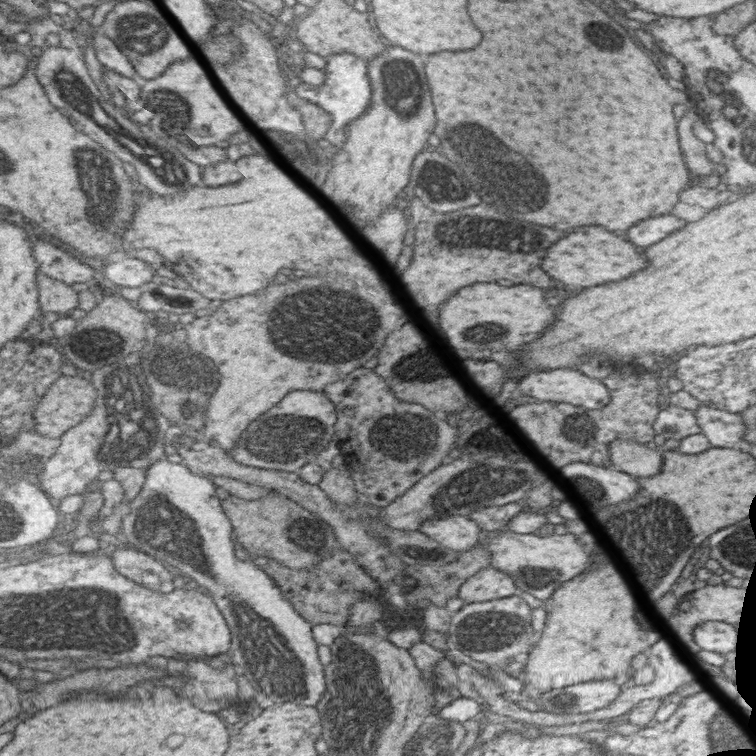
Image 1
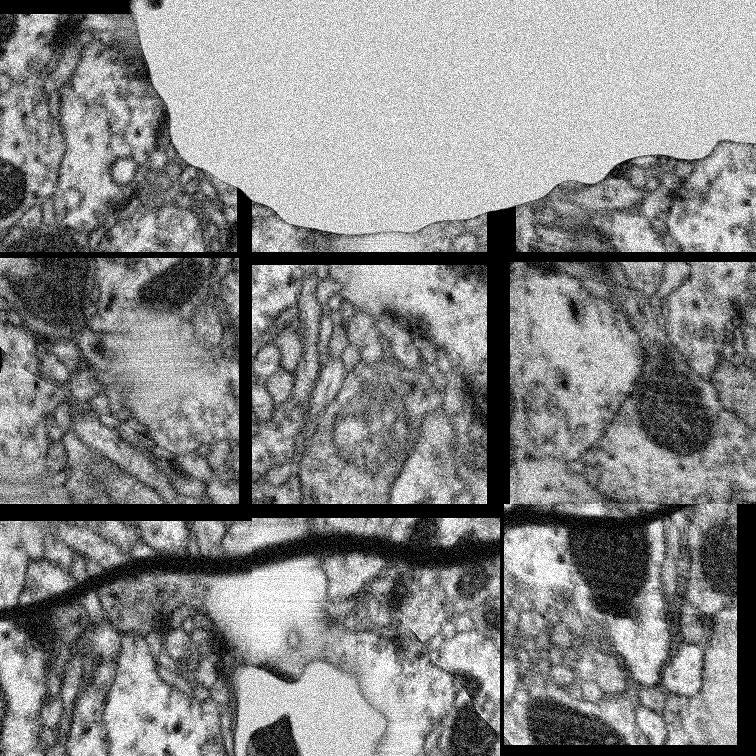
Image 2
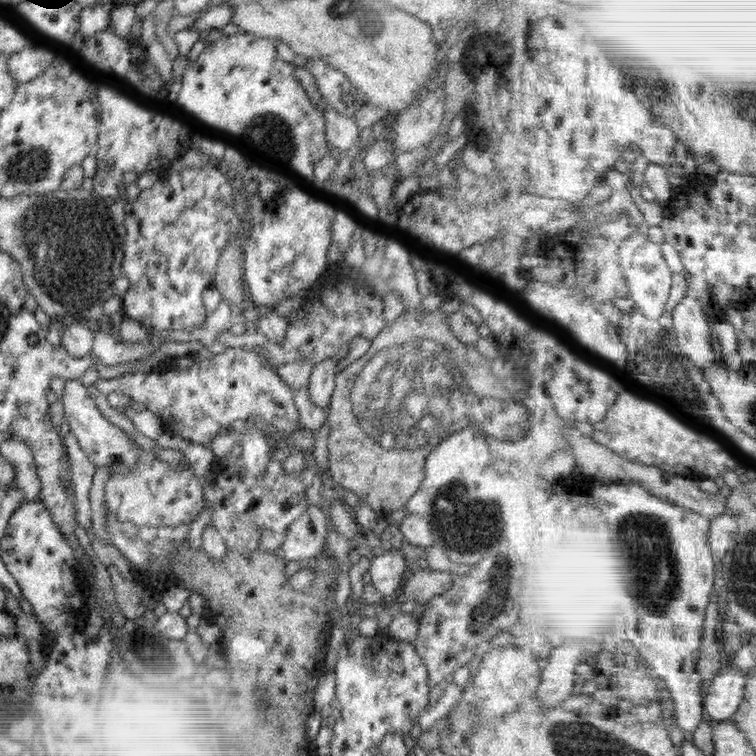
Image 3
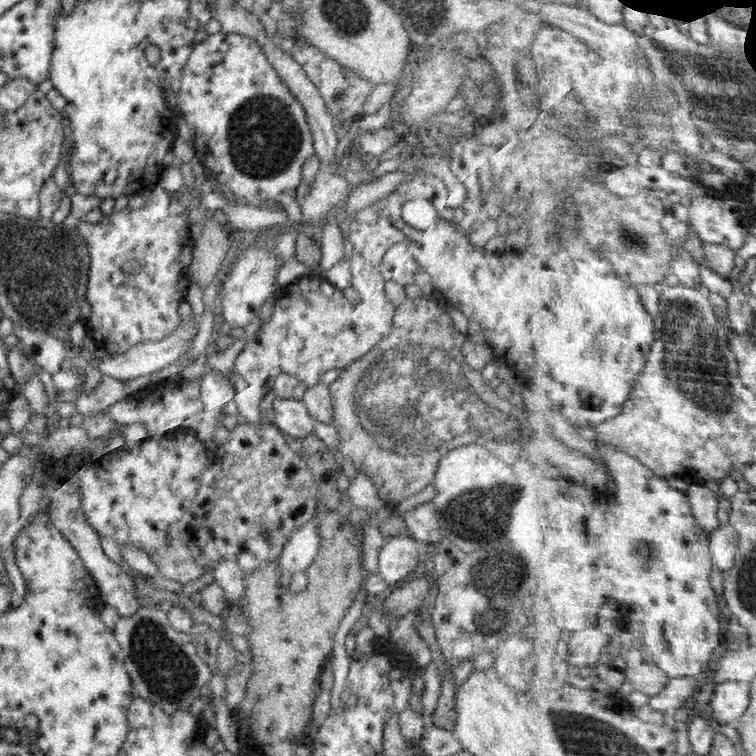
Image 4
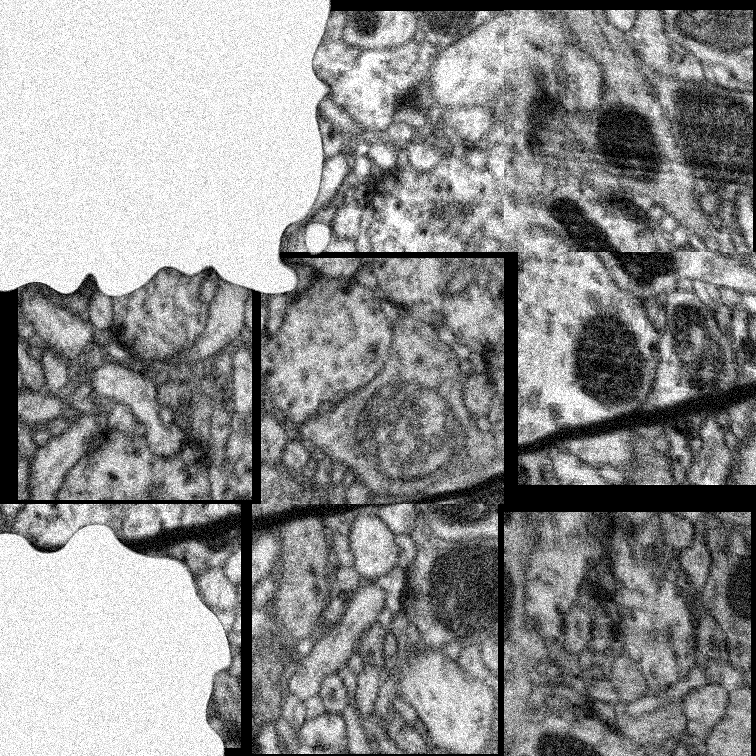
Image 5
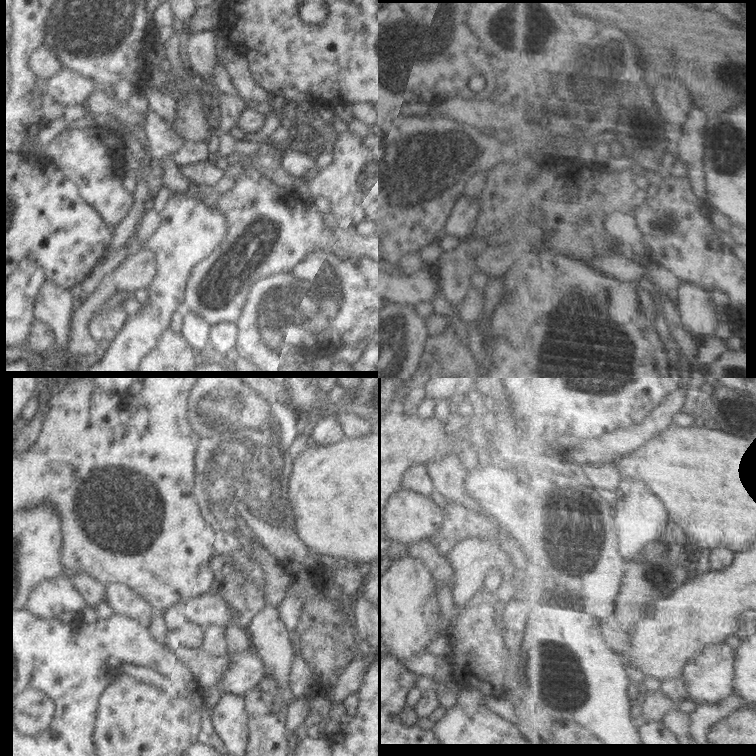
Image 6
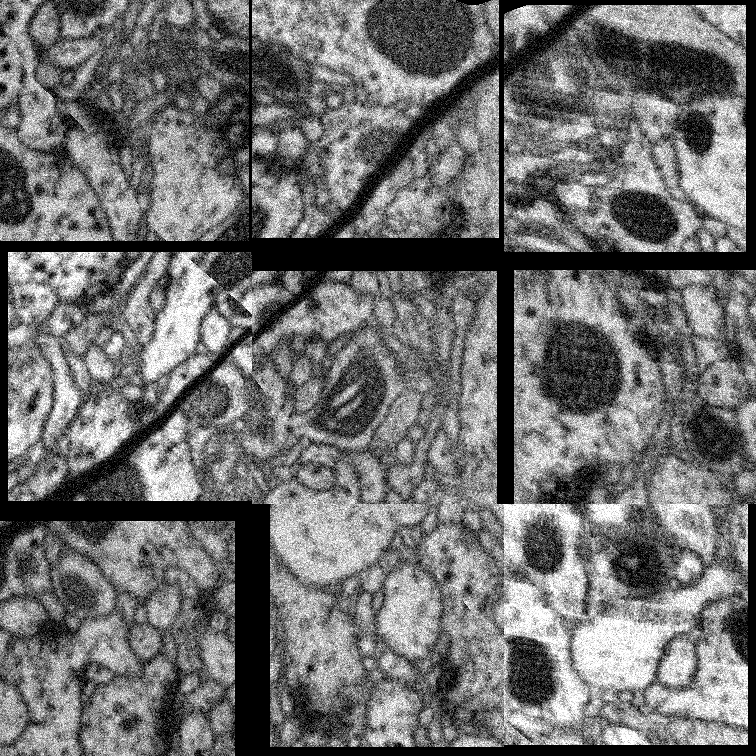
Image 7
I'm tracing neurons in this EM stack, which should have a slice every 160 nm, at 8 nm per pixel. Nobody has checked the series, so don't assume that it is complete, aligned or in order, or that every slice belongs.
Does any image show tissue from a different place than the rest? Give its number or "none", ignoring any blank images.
1

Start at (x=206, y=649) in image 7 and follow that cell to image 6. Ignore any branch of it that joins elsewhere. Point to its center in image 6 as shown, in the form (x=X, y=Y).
(x=271, y=639)

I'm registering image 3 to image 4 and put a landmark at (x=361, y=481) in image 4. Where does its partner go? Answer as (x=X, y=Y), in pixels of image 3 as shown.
(x=352, y=483)

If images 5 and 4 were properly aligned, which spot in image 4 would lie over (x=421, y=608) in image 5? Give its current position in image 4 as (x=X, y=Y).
(x=445, y=610)

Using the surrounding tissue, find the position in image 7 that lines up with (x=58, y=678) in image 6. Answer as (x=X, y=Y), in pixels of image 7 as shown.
(x=38, y=683)

